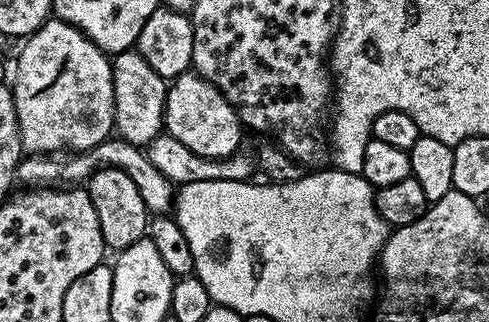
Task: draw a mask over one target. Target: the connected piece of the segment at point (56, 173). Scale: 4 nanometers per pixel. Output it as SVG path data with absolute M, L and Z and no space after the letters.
M110 139L99 143L94 149L89 149L86 153L75 153L62 159L57 155L29 155L21 160L17 168L16 180L22 181L25 187L57 187L62 183L85 183L100 168L118 169L127 175L131 175L131 183L139 187L139 195L143 195L143 203L149 208L150 214L165 215L174 208L175 205L175 186L172 181L168 181L162 173L153 166L148 152L144 148L132 145L129 141L120 139Z

